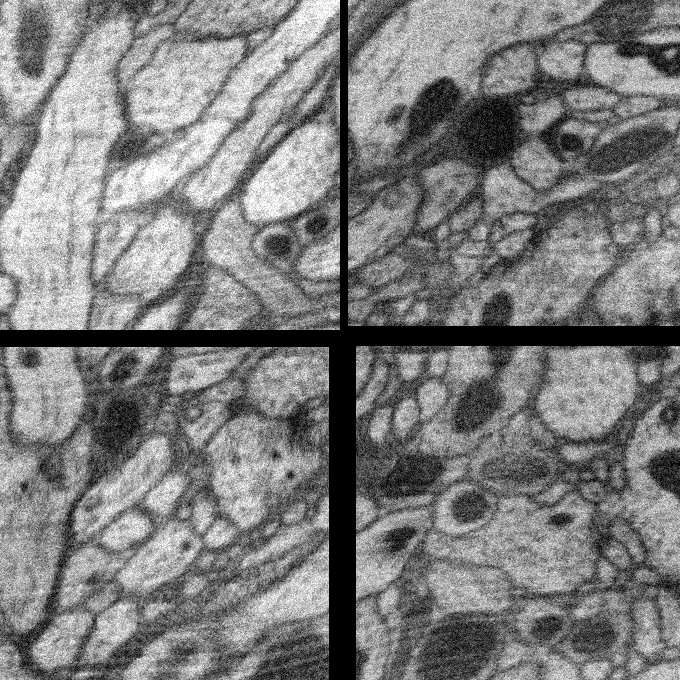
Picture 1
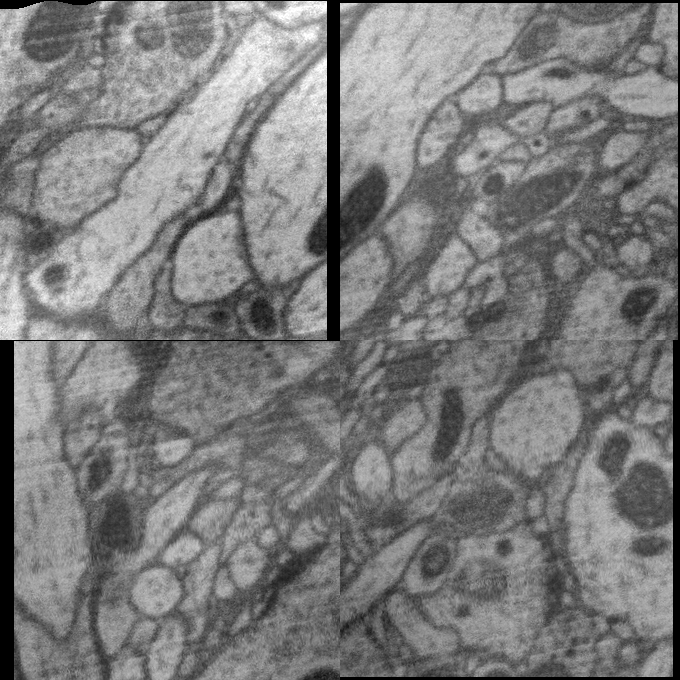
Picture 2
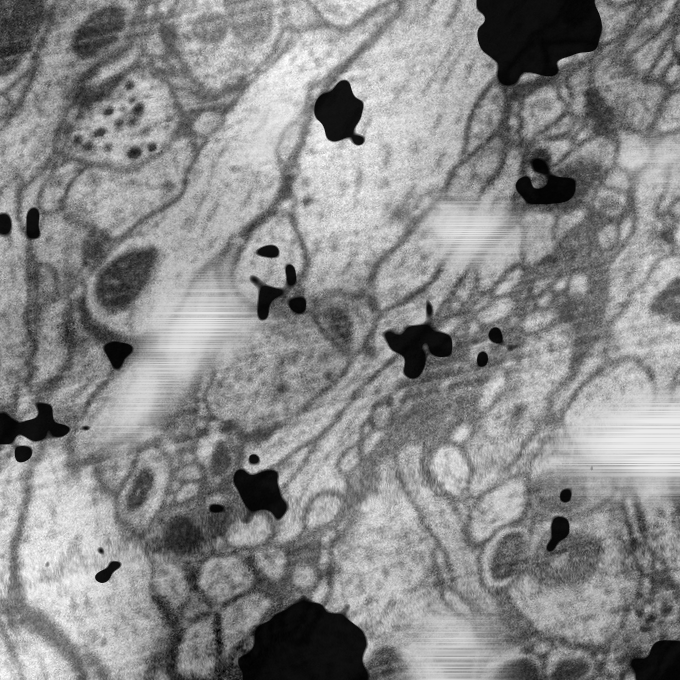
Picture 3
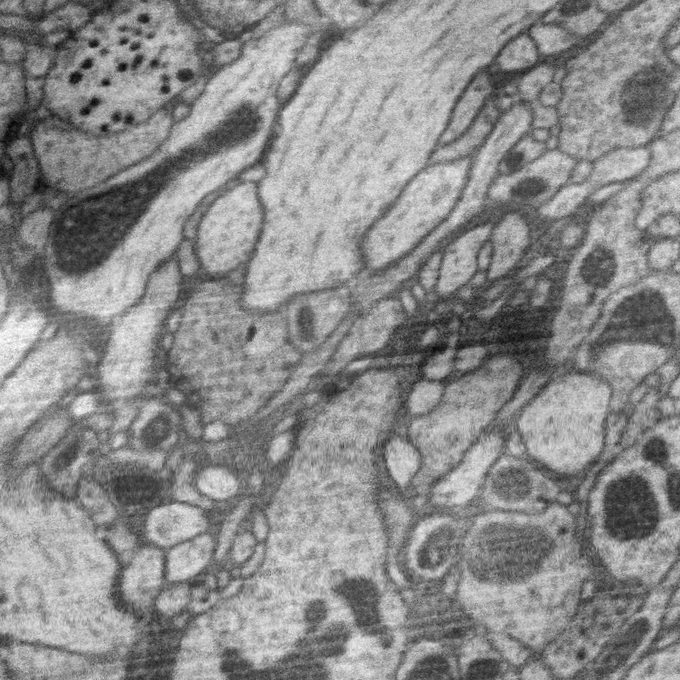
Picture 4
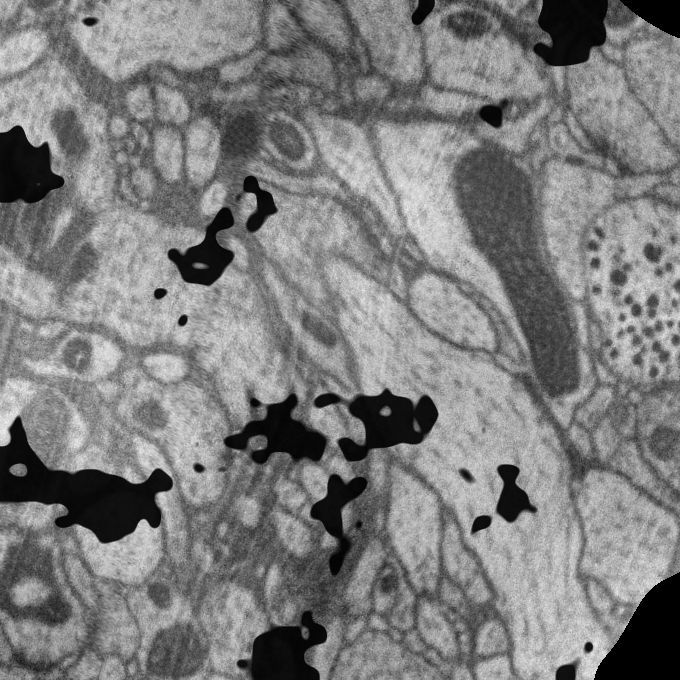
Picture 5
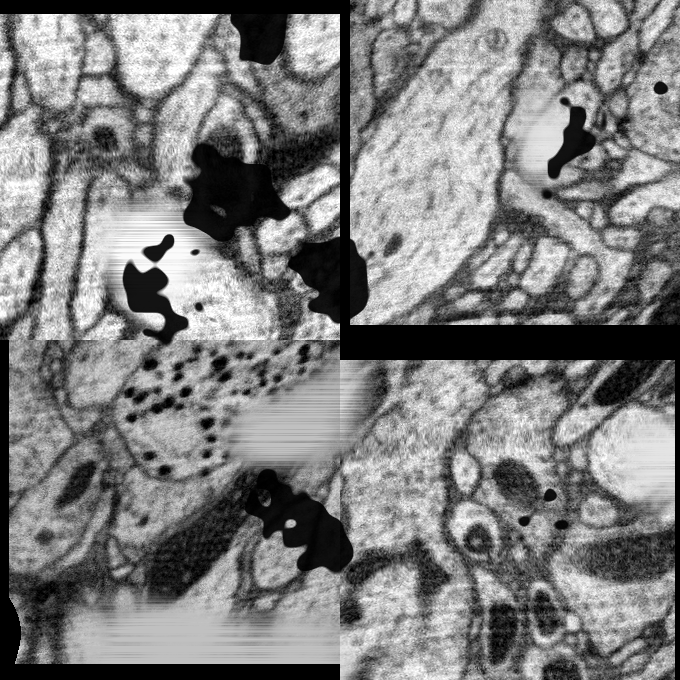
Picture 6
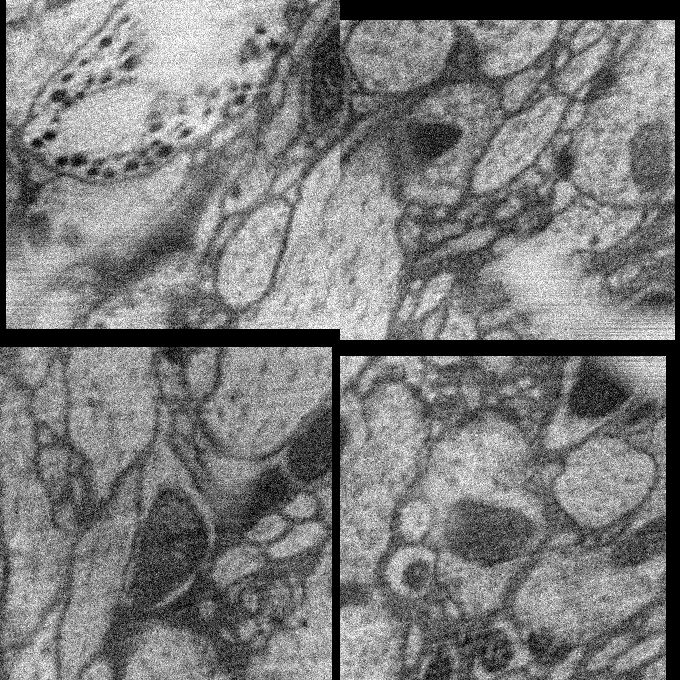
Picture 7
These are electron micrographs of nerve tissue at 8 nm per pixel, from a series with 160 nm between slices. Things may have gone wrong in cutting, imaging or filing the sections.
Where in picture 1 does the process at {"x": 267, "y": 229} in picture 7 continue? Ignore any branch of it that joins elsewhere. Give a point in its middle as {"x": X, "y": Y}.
{"x": 301, "y": 170}

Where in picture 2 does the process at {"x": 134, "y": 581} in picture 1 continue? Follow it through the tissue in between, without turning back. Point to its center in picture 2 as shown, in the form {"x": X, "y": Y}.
{"x": 194, "y": 609}

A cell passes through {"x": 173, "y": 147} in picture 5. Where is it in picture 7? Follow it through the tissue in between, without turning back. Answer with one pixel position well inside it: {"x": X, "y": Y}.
{"x": 302, "y": 536}

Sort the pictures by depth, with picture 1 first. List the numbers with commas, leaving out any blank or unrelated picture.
1, 2, 3, 4, 5, 6, 7

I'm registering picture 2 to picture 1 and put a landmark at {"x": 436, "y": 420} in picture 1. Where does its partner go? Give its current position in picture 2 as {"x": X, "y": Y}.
{"x": 402, "y": 455}

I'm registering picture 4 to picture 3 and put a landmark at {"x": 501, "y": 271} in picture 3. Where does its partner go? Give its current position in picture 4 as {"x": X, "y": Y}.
{"x": 471, "y": 257}

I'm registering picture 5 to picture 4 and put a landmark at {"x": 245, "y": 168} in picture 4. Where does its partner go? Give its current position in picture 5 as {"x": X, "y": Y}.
{"x": 515, "y": 360}

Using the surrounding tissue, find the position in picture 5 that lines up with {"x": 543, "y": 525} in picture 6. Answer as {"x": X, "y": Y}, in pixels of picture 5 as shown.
{"x": 83, "y": 409}

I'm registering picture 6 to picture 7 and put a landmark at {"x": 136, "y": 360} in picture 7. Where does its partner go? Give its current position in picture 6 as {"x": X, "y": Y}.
{"x": 179, "y": 20}

